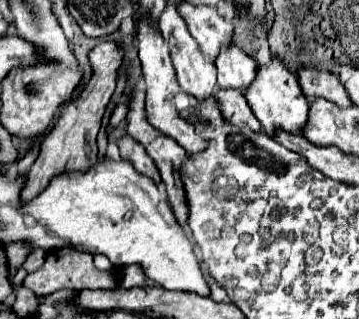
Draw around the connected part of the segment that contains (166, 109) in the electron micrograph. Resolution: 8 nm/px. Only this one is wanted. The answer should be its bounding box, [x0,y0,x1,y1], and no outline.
[137,20,207,152]

